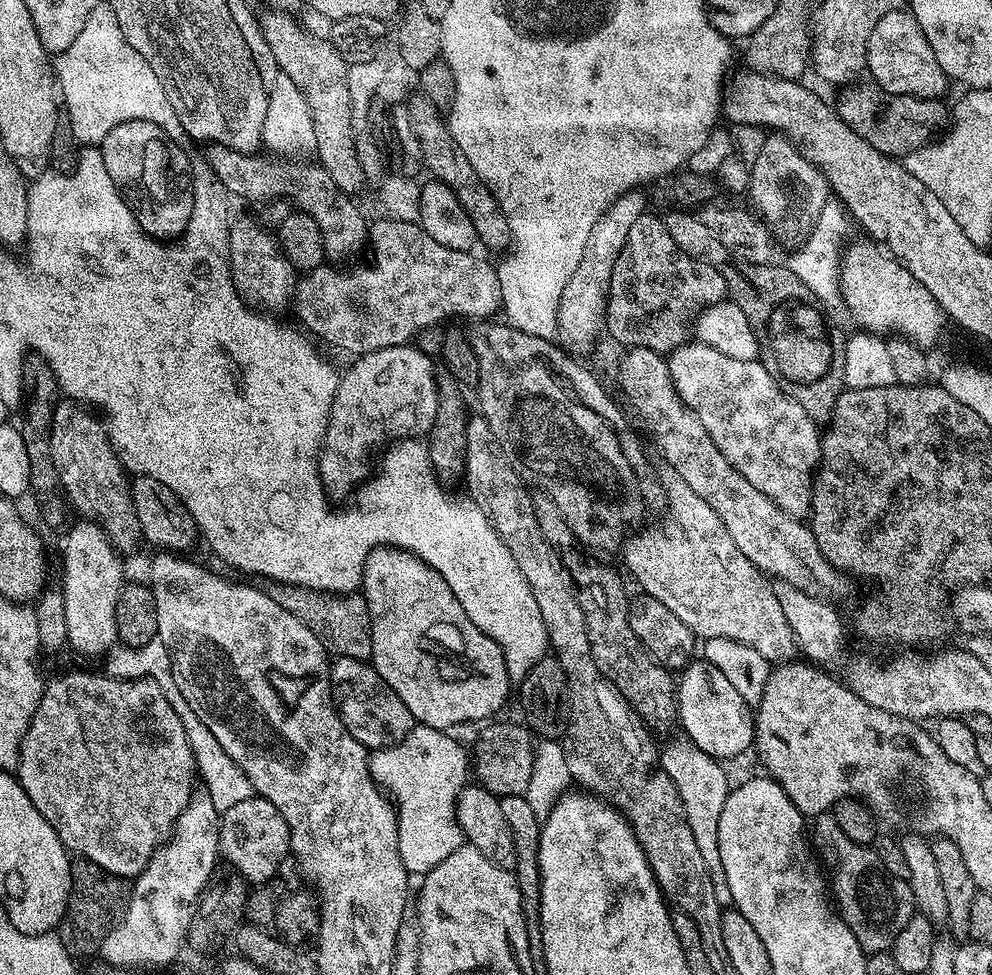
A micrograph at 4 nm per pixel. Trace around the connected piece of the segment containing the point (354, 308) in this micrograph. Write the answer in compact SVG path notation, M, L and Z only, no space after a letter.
M376 218L367 229L366 240L368 244L372 243L372 264L360 264L357 268L348 269L335 268L332 262L325 262L318 268L307 269L299 277L290 308L300 315L299 323L317 341L325 340L344 352L364 356L374 350L386 350L386 346L415 341L416 332L435 329L436 320L443 316L488 318L492 311L496 312L501 307L496 268L492 264L490 266L487 259L479 260L470 252L450 250L434 242L434 238L430 238L419 223Z

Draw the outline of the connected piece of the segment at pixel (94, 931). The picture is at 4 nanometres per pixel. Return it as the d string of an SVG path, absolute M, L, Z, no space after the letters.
M77 859L72 866L72 889L68 895L68 911L60 920L58 935L62 946L73 958L95 957L100 944L122 922L128 909L130 888L121 877L109 876L98 866Z

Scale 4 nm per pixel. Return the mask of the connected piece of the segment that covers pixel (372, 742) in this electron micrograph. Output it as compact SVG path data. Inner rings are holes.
M337 656L330 664L332 682L332 698L338 705L340 721L346 726L348 733L369 750L389 748L400 744L406 734L414 727L410 710L406 710L406 702L394 694L380 681L379 674L371 663L345 656Z

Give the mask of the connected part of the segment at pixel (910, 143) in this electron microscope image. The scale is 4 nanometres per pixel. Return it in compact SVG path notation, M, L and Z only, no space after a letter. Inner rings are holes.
M875 86L856 87L849 87L845 91L849 92L844 96L844 108L839 109L840 116L846 126L850 126L854 134L858 134L858 138L870 142L870 146L874 146L874 150L878 150L883 156L909 156L914 150L933 143L949 127L950 108L943 104L943 99L920 100L916 96L883 92Z

